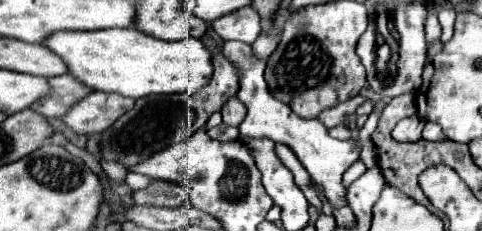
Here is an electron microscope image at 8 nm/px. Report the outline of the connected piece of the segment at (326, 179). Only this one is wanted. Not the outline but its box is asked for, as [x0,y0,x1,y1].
[224,42,360,208]

